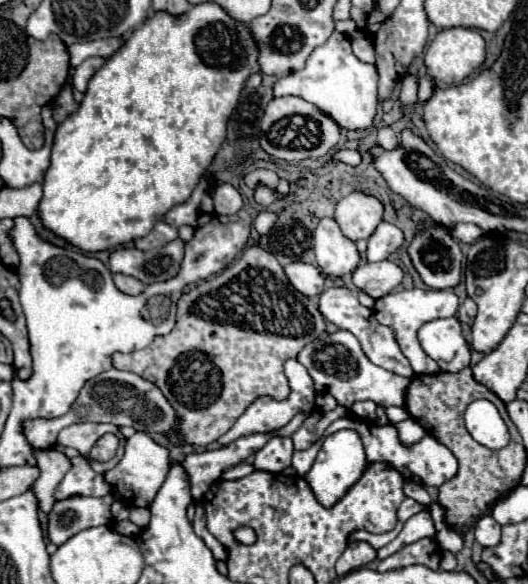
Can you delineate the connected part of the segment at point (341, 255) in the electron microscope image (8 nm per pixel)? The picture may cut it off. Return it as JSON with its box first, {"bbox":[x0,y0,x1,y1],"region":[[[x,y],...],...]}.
{"bbox":[313,217,361,279],"region":[[[331,217],[319,221],[313,233],[313,251],[321,273],[329,279],[351,273],[361,259],[355,243],[341,233],[339,225]]]}

